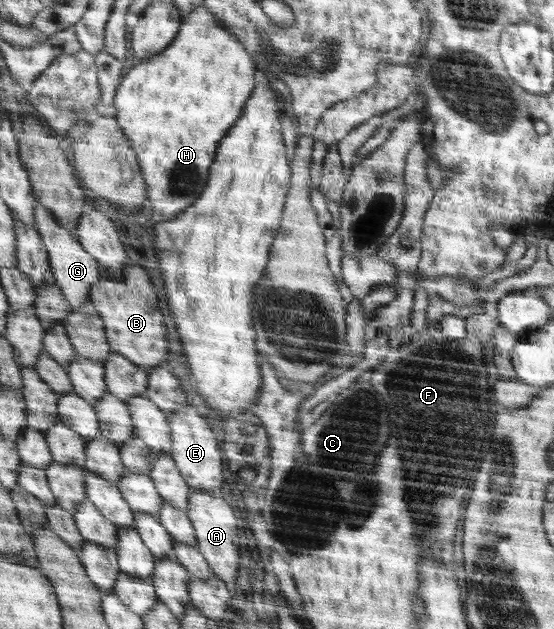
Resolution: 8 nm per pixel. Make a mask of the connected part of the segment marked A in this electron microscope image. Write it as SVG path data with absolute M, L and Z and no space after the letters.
M193 489L190 492L186 515L193 525L196 547L209 563L212 575L233 588L233 582L236 581L239 568L239 545L237 541L240 540L233 508L221 495Z

